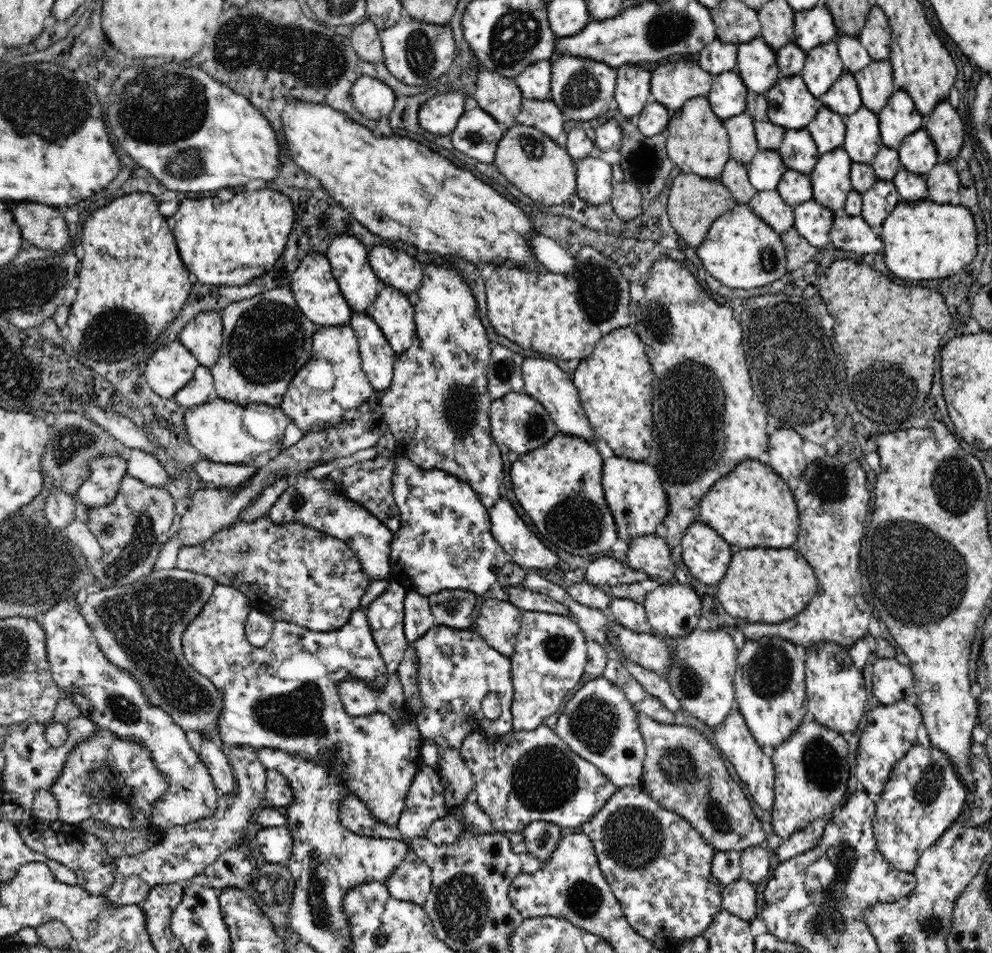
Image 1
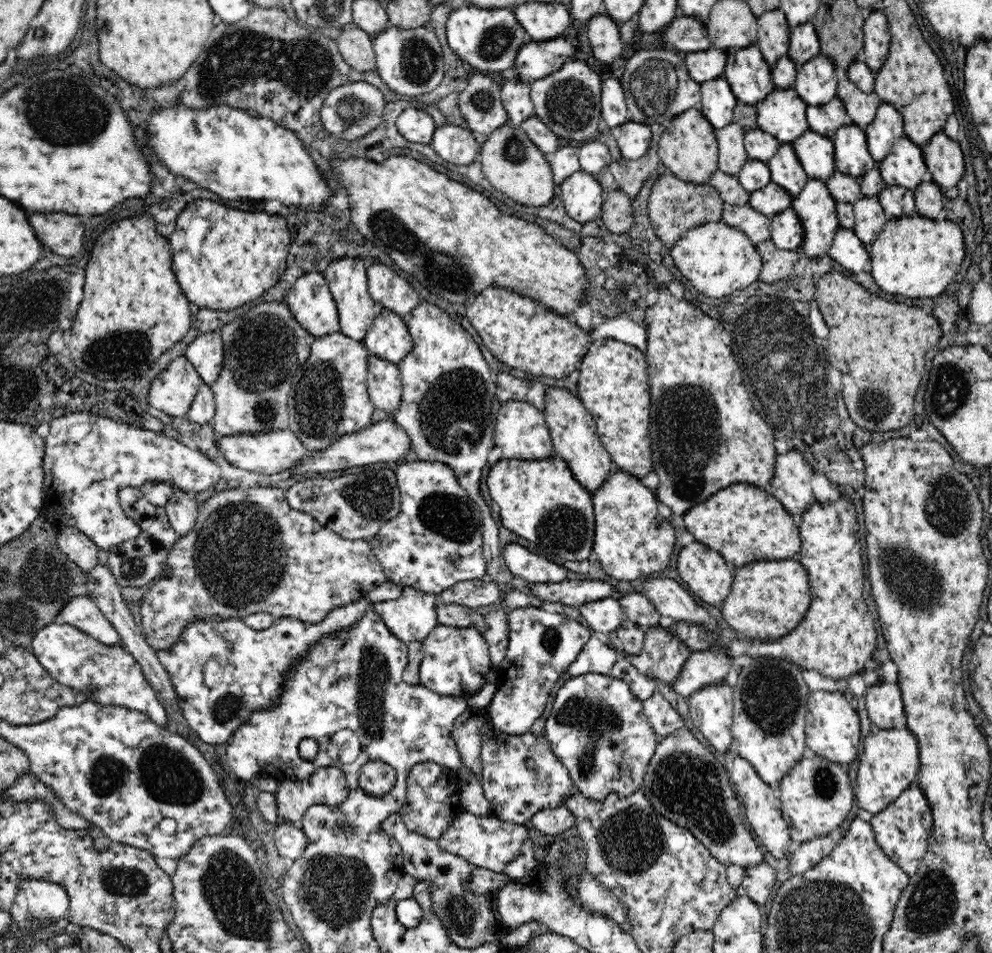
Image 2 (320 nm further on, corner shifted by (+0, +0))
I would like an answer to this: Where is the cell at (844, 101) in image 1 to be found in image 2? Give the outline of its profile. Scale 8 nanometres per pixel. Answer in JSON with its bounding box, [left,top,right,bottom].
[806,97,852,139]

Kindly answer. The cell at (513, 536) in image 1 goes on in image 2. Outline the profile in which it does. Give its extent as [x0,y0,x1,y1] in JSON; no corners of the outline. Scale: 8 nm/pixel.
[503,544,567,584]

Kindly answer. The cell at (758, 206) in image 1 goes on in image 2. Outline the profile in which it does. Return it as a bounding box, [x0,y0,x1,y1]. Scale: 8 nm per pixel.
[722,203,772,245]

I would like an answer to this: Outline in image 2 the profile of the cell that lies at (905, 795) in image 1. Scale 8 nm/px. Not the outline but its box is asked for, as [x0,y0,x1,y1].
[870,783,932,876]

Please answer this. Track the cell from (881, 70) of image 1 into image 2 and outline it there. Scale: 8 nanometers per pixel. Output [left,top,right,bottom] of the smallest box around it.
[836,71,882,131]

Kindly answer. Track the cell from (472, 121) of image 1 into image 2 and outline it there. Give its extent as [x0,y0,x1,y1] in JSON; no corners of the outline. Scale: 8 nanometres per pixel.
[429,124,476,166]

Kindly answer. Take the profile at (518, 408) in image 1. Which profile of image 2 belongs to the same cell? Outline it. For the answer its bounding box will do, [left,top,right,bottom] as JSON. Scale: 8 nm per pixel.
[493,400,557,460]

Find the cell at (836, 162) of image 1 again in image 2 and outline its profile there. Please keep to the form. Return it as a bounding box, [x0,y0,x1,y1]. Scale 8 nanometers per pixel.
[791,179,839,259]

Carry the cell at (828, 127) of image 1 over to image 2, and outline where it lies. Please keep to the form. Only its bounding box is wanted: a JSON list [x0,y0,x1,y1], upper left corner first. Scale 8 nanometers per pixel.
[791,129,835,181]

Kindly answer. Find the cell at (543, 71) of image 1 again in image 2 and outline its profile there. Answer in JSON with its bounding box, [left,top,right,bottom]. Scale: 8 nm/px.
[501,79,534,127]

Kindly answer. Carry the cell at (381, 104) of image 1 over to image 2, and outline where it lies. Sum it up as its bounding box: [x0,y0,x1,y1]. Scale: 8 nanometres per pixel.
[320,80,386,141]

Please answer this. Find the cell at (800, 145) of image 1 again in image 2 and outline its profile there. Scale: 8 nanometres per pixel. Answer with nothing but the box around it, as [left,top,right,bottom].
[767,143,809,198]

